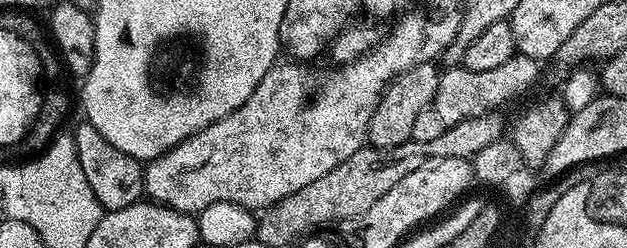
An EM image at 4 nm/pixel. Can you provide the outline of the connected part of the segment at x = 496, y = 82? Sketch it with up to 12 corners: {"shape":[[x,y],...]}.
{"shape":[[515,55],[491,71],[449,67],[431,108],[448,127],[521,97],[539,63]]}

